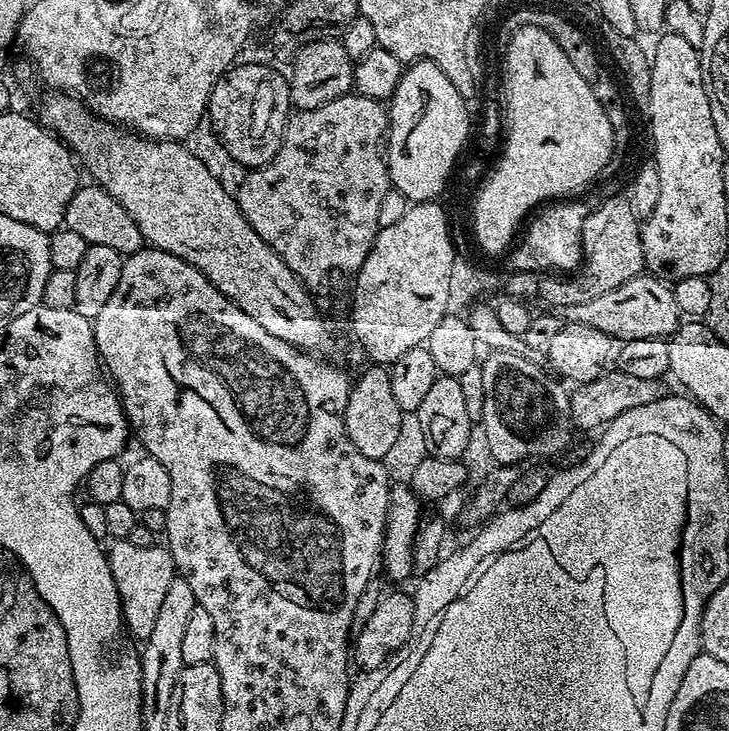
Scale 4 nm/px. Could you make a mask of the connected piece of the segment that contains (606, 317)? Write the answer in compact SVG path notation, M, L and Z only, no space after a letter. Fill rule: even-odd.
M651 274L630 278L630 282L614 286L614 290L606 290L606 294L590 298L590 302L578 302L578 306L566 306L562 309L562 316L570 324L594 326L594 330L602 330L602 334L612 337L616 342L638 338L663 340L679 330L682 323L678 302L674 302L671 287L663 279Z

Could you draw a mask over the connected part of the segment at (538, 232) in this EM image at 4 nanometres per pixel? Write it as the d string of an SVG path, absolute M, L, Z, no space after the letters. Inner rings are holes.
M576 198L571 202L549 203L540 211L537 211L527 221L518 243L511 249L512 268L517 272L534 272L537 274L543 273L543 268L557 268L560 271L557 273L560 274L579 269L586 251L584 228L586 229L588 224L589 205L584 205L580 198ZM544 210L545 212L540 212ZM567 268L572 269L567 270Z

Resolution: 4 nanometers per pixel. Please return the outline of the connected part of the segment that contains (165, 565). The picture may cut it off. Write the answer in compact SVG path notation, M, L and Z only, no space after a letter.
M127 540L115 541L107 549L110 574L114 574L114 586L118 586L120 595L120 613L124 616L124 627L127 635L143 642L150 638L154 630L158 609L162 606L166 590L170 582L177 579L176 563L173 562L167 547L134 546L134 542Z

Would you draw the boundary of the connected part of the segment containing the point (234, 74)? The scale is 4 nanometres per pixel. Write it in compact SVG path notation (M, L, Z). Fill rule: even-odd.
M240 64L228 69L212 88L206 109L207 119L212 119L212 128L220 135L224 148L240 164L245 164L245 169L260 168L269 164L278 154L280 143L284 137L284 127L288 125L292 99L285 73L271 68L268 64Z

